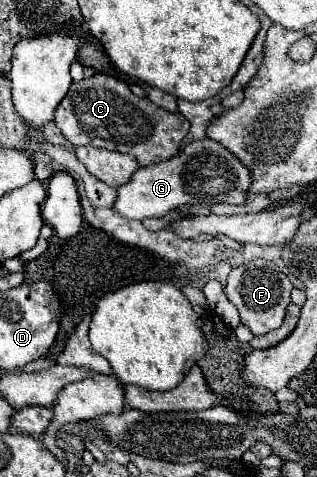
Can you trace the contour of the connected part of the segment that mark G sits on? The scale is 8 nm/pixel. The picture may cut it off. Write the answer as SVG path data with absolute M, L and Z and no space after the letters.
M203 138L189 144L183 152L179 152L167 162L139 168L127 184L117 186L117 198L113 202L113 210L125 218L145 220L153 216L163 216L181 204L201 204L201 206L211 206L217 202L245 204L247 188L249 188L249 170L219 142Z

